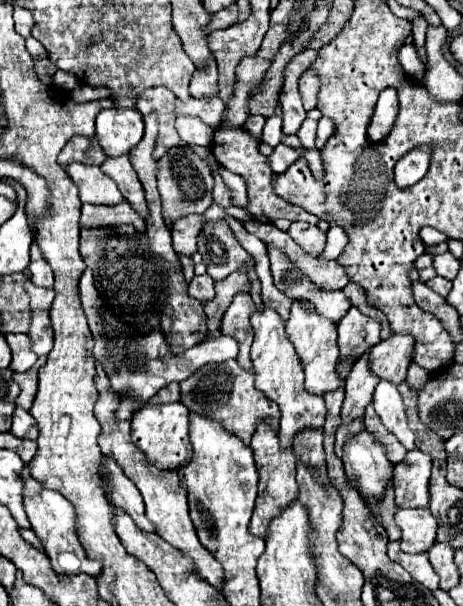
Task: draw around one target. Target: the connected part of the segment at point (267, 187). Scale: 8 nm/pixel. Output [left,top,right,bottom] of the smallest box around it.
[210,126,318,222]

